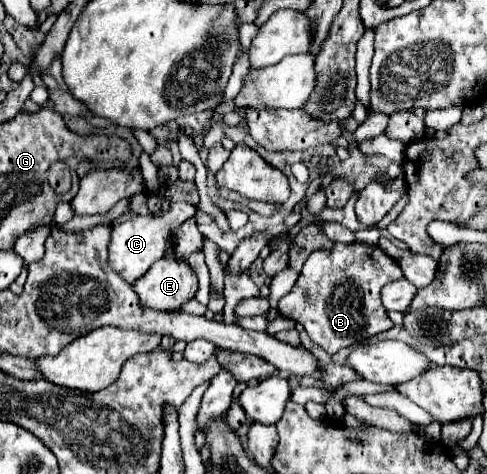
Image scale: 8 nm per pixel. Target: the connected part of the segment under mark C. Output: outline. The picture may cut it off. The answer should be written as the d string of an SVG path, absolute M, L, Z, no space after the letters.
M175 202L171 204L171 210L161 214L161 216L135 216L125 222L117 222L111 228L111 240L109 240L109 266L113 272L117 272L125 282L135 282L141 278L151 264L155 264L159 258L163 258L167 238L171 236L173 230L177 230L185 220L195 216L195 208L187 202Z

